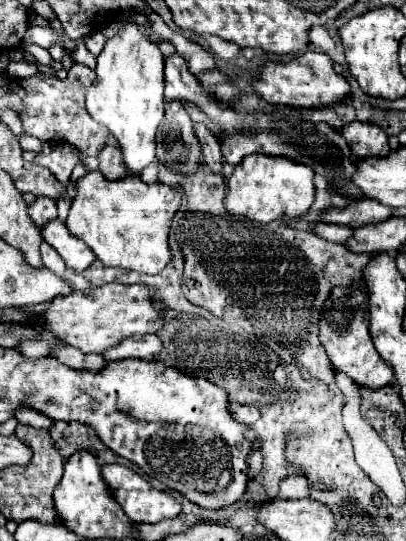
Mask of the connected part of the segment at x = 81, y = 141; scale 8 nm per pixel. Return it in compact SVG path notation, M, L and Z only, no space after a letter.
M73 64L67 70L65 80L41 76L41 74L19 80L17 86L23 88L23 102L25 102L25 112L21 116L25 132L43 142L69 142L85 156L99 156L99 152L107 142L109 132L101 124L97 124L83 108L85 90L93 80L95 80L95 72L83 64Z

